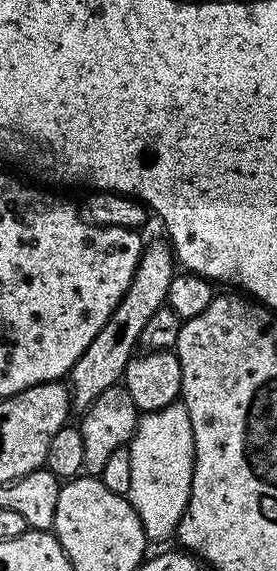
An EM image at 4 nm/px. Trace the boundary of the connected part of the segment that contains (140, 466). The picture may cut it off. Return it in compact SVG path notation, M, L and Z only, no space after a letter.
M176 401L158 411L144 412L137 420L137 428L128 449L131 457L131 489L127 496L129 504L135 509L143 525L146 540L165 539L168 535L170 538L176 532L179 521L187 509L187 501L191 497L195 441L191 433L191 417L184 403Z

